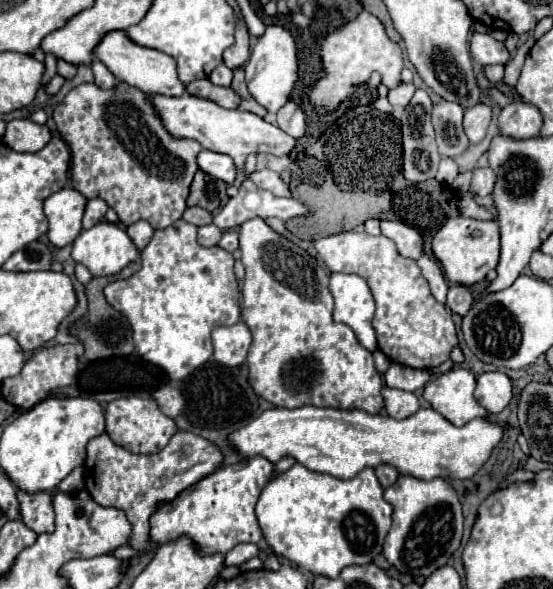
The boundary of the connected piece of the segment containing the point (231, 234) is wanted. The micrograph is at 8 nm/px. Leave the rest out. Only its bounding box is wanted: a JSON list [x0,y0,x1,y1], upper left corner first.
[218,230,238,252]

